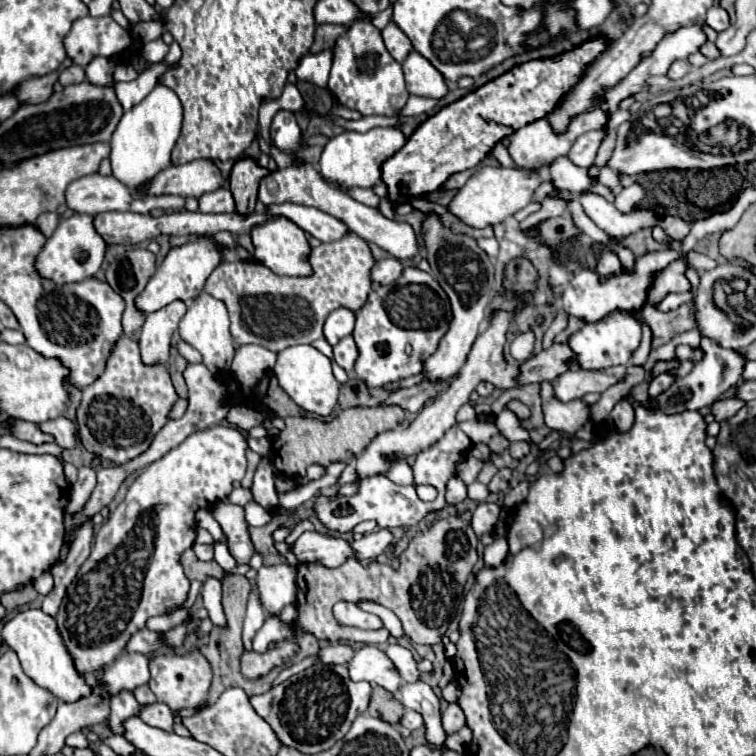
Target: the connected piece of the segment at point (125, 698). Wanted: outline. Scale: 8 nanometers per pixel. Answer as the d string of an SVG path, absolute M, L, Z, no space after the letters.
M121 690L121 694L109 696L109 708L111 708L111 716L109 716L111 730L115 734L123 734L121 724L125 718L135 716L139 712L139 702L133 698L133 694L129 690Z

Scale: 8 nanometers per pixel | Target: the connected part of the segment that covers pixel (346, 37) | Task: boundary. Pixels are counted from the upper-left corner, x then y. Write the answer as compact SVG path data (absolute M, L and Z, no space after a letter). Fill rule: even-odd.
M371 22L353 24L337 40L331 76L329 76L329 90L343 106L361 112L363 116L371 116L371 114L397 116L409 98L401 64L387 52L381 32ZM365 60L369 60L371 64L371 74L365 72L363 68Z

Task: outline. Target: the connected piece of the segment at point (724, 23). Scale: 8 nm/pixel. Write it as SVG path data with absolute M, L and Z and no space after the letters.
M711 6L711 8L707 10L705 22L707 22L713 30L717 30L717 32L729 28L729 16L727 16L727 12L725 12L721 6Z

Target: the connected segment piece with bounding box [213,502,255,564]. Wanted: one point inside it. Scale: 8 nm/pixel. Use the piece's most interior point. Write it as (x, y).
(232, 518)

